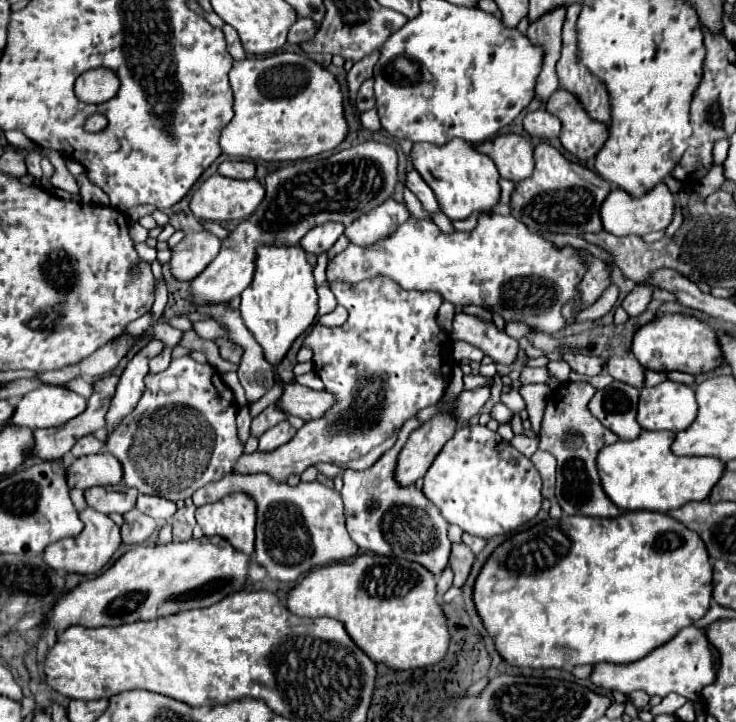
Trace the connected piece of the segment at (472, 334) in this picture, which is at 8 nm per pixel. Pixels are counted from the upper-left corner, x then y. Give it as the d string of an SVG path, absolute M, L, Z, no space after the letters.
M457 312L453 318L453 332L451 338L465 340L479 350L483 350L493 362L513 364L519 352L519 342L499 330L493 322L485 322L479 316Z

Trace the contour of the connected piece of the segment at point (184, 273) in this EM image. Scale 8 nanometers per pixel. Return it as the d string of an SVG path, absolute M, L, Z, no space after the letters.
M191 232L177 246L173 246L173 256L169 260L171 274L177 280L193 280L199 276L209 262L219 254L221 240L211 232Z

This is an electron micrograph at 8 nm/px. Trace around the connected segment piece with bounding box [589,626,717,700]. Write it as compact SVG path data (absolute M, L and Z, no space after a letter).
M687 626L687 628L679 630L679 634L675 634L675 638L671 638L663 646L655 648L651 654L647 654L645 658L641 658L637 662L619 664L619 666L607 664L607 662L595 664L589 680L595 686L601 686L605 690L617 690L623 694L643 690L649 696L657 694L657 696L665 698L669 692L675 692L689 700L695 700L695 698L699 698L703 686L715 682L715 672L717 672L717 660L713 658L713 650L705 638L705 630Z

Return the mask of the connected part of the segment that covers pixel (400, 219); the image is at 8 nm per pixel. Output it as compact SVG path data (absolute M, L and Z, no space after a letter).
M395 200L383 202L383 206L377 206L371 210L371 214L363 214L359 222L353 222L345 228L345 236L357 244L357 246L369 246L381 238L387 238L409 218L409 210L405 204L399 204Z

